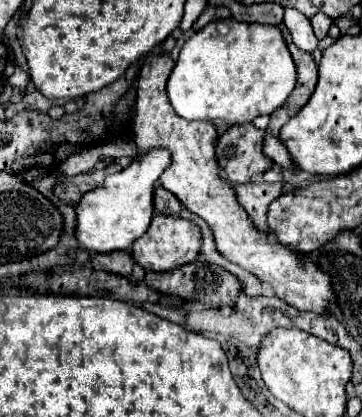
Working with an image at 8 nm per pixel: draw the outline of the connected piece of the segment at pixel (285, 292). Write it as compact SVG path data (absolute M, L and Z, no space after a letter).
M149 54L143 62L137 96L135 96L135 120L133 120L133 140L139 150L151 148L169 148L171 150L171 166L161 174L159 182L163 188L173 192L183 206L201 216L215 234L217 250L233 264L239 264L247 272L255 274L261 282L267 282L275 294L287 304L309 310L309 312L327 312L329 302L335 302L331 296L331 282L327 274L307 258L299 260L297 250L283 248L281 244L267 242L265 234L259 234L245 214L245 210L235 200L233 190L227 180L219 176L219 166L213 160L217 132L213 122L189 122L177 116L171 108L165 92L167 76L171 74L173 60L165 54Z

